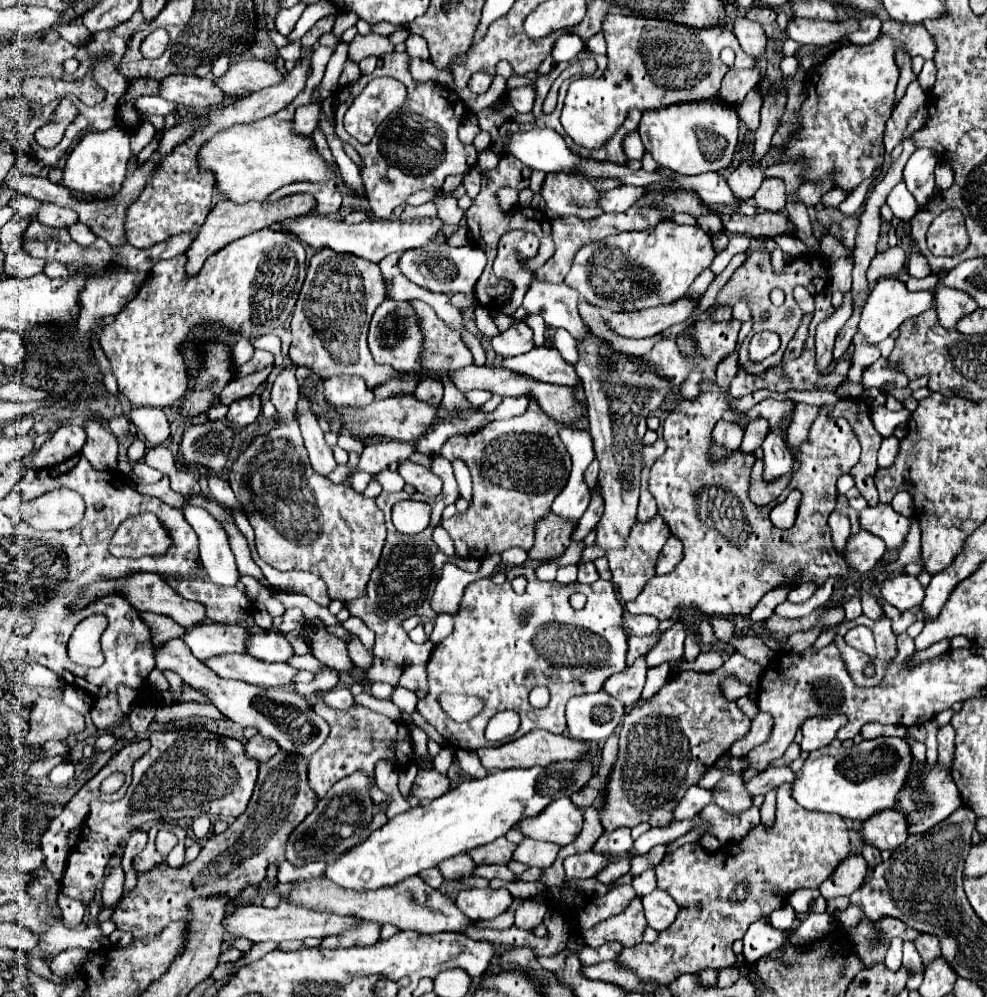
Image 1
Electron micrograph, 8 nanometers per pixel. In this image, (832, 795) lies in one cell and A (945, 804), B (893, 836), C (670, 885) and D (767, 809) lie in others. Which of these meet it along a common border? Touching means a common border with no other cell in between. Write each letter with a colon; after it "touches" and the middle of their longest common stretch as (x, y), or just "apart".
A: touches (906, 785)
B: touches (877, 812)
C: touches (812, 809)
D: apart

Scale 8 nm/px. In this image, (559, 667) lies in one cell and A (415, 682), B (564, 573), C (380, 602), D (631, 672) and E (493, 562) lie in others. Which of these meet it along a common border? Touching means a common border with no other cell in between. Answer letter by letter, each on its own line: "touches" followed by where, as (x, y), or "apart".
A: touches (425, 682)
B: touches (564, 584)
C: touches (431, 654)
D: touches (612, 674)
E: touches (482, 577)

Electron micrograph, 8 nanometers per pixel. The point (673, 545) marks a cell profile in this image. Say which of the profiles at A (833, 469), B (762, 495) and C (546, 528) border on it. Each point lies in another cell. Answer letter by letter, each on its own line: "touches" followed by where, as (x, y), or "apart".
A: touches (681, 555)
B: apart
C: apart

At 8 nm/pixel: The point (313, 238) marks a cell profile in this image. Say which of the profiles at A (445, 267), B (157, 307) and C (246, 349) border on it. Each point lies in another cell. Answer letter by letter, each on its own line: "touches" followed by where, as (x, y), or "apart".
A: touches (409, 249)
B: touches (293, 234)
C: apart

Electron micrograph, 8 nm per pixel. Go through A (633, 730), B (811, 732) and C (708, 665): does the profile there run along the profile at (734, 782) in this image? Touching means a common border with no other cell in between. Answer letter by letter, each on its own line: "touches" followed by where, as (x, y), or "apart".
A: touches (719, 758)
B: apart
C: apart

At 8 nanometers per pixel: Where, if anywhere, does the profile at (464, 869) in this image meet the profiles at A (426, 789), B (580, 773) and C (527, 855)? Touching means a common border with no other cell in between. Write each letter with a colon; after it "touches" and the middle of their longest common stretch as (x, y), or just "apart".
A: apart
B: touches (452, 857)
C: apart

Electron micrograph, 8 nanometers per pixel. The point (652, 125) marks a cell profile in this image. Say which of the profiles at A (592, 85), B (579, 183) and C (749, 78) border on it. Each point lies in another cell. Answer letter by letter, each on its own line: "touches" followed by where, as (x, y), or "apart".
A: touches (679, 102)
B: apart
C: touches (726, 104)

